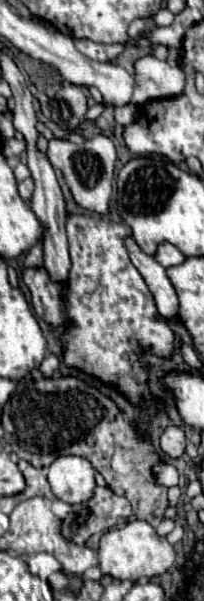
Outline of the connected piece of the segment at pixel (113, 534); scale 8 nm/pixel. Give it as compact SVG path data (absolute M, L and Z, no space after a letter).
M126 522L120 528L112 528L102 534L100 538L100 548L98 548L98 560L100 560L100 570L102 574L108 574L118 580L132 580L136 582L138 578L146 576L160 576L164 574L172 564L174 564L174 548L172 544L158 536L156 530L148 522Z

